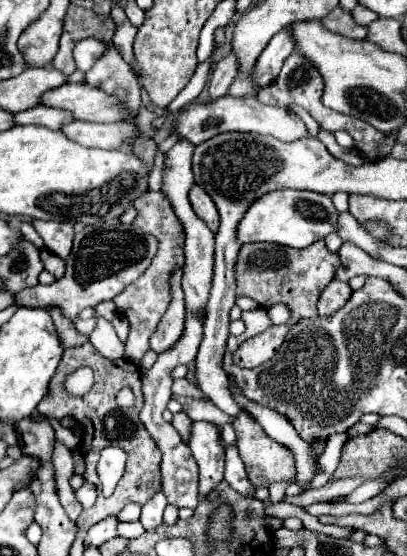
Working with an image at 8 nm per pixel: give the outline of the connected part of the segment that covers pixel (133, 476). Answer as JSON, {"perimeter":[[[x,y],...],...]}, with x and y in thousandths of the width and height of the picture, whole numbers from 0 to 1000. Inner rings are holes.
{"perimeter":[[[211,615],[201,622],[187,622],[187,626],[167,626],[157,633],[147,662],[138,665],[138,680],[128,680],[118,709],[93,727],[93,741],[118,748],[118,752],[147,752],[157,745],[172,745],[172,748],[187,752],[187,759],[201,770],[197,813],[201,813],[206,827],[241,827],[241,813],[265,806],[265,802],[290,802],[290,806],[310,809],[310,817],[314,817],[310,849],[295,860],[280,888],[270,896],[241,896],[236,906],[221,917],[206,917],[201,928],[187,935],[187,942],[201,957],[211,957],[221,946],[256,935],[260,928],[285,928],[319,903],[334,903],[334,906],[354,910],[383,885],[393,885],[393,806],[383,802],[383,795],[373,791],[373,784],[364,781],[364,773],[354,770],[354,763],[339,752],[344,727],[349,727],[349,705],[344,705],[344,665],[339,665],[339,658],[329,658],[310,644],[265,647],[221,615]],[[201,658],[226,662],[231,694],[206,712],[167,709],[157,701],[157,687],[182,665],[192,665]],[[305,694],[314,694],[329,705],[334,727],[324,734],[295,734],[290,723],[285,723],[285,709]]]}

